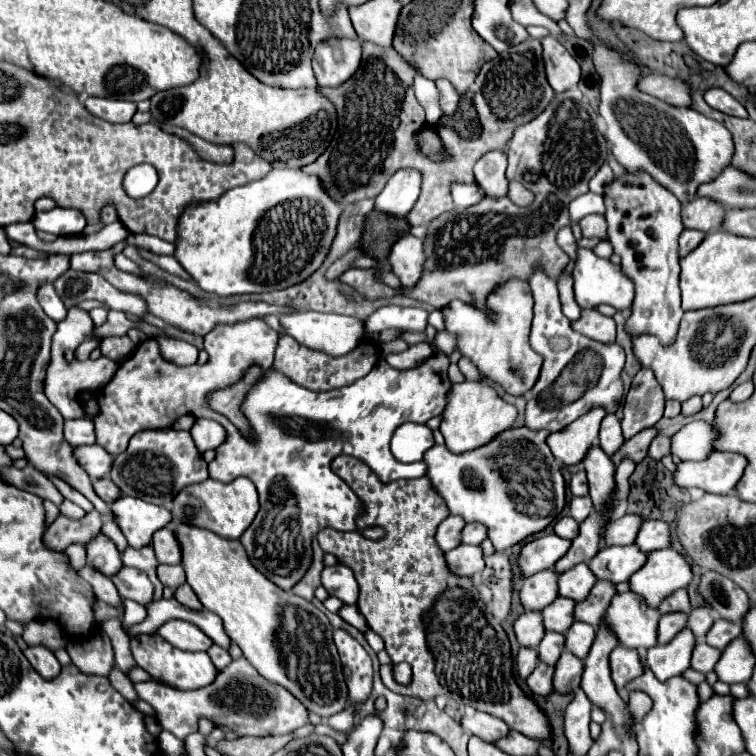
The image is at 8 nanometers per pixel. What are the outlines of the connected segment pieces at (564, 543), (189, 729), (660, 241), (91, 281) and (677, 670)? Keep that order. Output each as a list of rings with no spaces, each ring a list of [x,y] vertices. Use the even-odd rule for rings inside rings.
[[[554,533],[538,537],[538,539],[532,539],[530,543],[524,545],[524,549],[520,553],[522,575],[528,577],[532,573],[538,573],[538,571],[544,571],[548,567],[554,567],[556,561],[566,555],[570,545],[572,545],[570,539],[562,539],[562,537],[554,535]]]
[[[244,657],[232,661],[224,671],[216,675],[216,679],[208,687],[180,691],[158,681],[142,681],[136,683],[134,689],[138,691],[138,697],[142,701],[150,703],[156,709],[156,719],[160,721],[162,729],[174,733],[180,741],[184,741],[186,735],[198,731],[200,717],[232,729],[238,737],[266,737],[292,733],[294,729],[306,725],[310,715],[308,709],[288,689],[266,681]]]
[[[626,173],[614,179],[606,187],[604,199],[608,241],[612,243],[614,253],[622,257],[624,273],[636,285],[632,315],[626,321],[626,333],[630,337],[654,335],[662,345],[672,345],[684,315],[678,289],[678,235],[684,229],[680,217],[680,201],[676,195],[660,187],[648,173]]]
[[[68,269],[54,281],[54,287],[68,309],[86,299],[98,299],[102,303],[108,303],[110,309],[132,313],[140,319],[144,319],[144,315],[148,313],[148,305],[140,295],[124,293],[112,287],[98,273],[76,273],[74,269]]]
[[[690,629],[680,631],[676,639],[666,645],[654,645],[648,649],[648,667],[660,681],[666,681],[674,675],[682,675],[690,667],[690,657],[696,645],[696,635]]]

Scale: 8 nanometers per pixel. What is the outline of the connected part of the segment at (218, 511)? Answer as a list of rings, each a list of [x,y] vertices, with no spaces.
[[[238,477],[232,483],[206,479],[202,483],[194,483],[182,489],[172,505],[172,515],[176,521],[210,529],[224,539],[240,539],[240,535],[250,527],[258,513],[258,491],[248,477]]]

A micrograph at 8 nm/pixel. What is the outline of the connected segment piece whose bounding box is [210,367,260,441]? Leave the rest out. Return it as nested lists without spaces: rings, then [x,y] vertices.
[[[252,367],[240,383],[236,383],[236,385],[224,389],[224,391],[216,391],[216,393],[212,395],[212,401],[210,401],[212,409],[216,409],[216,411],[222,413],[224,417],[228,417],[228,419],[240,429],[240,433],[242,433],[248,441],[252,441],[252,427],[250,427],[248,419],[244,417],[240,405],[242,405],[246,393],[252,389],[252,385],[254,385],[256,381],[260,381],[260,369],[258,369],[258,367]]]

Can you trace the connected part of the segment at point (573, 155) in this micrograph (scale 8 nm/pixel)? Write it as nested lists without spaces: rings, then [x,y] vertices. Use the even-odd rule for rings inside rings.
[[[550,35],[542,39],[542,47],[546,77],[558,95],[554,95],[538,119],[514,131],[506,171],[510,181],[520,179],[526,189],[536,189],[534,201],[528,207],[518,207],[508,197],[484,197],[474,207],[450,211],[448,215],[440,215],[430,223],[436,225],[436,249],[430,251],[420,283],[414,289],[404,289],[404,293],[418,301],[430,303],[434,309],[442,309],[446,303],[460,299],[468,305],[488,311],[486,297],[496,287],[510,279],[528,281],[538,267],[550,279],[556,279],[570,261],[568,255],[556,245],[556,233],[560,227],[570,227],[568,203],[578,195],[588,193],[588,181],[604,165],[608,151],[606,139],[596,127],[598,113],[584,99],[580,89],[574,87],[582,75],[578,61]],[[546,173],[552,173],[552,181]]]

